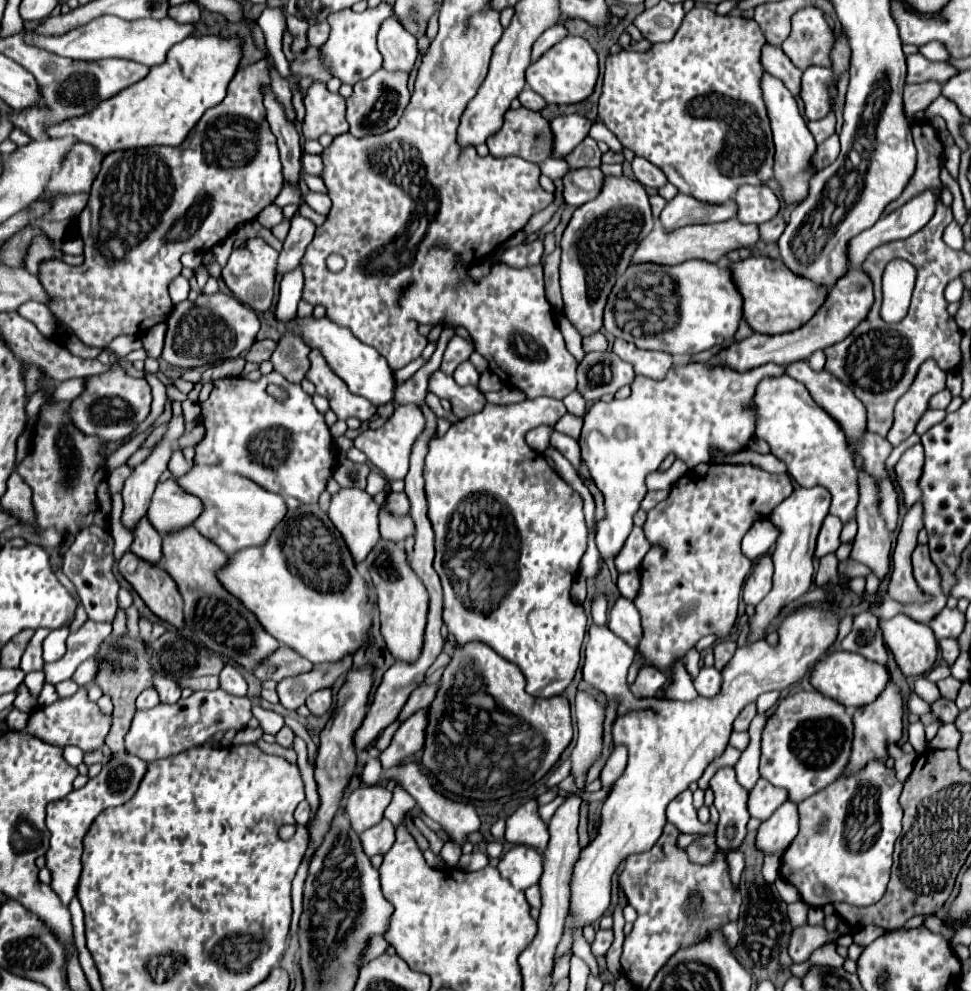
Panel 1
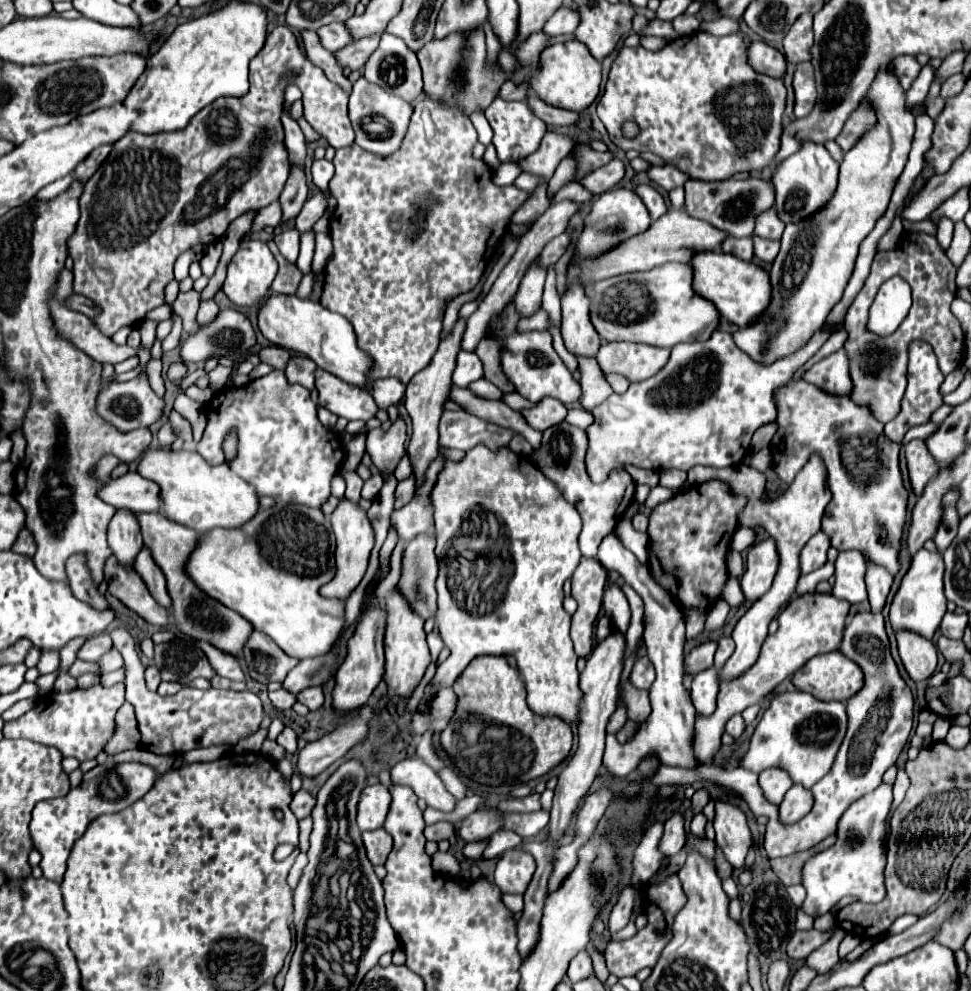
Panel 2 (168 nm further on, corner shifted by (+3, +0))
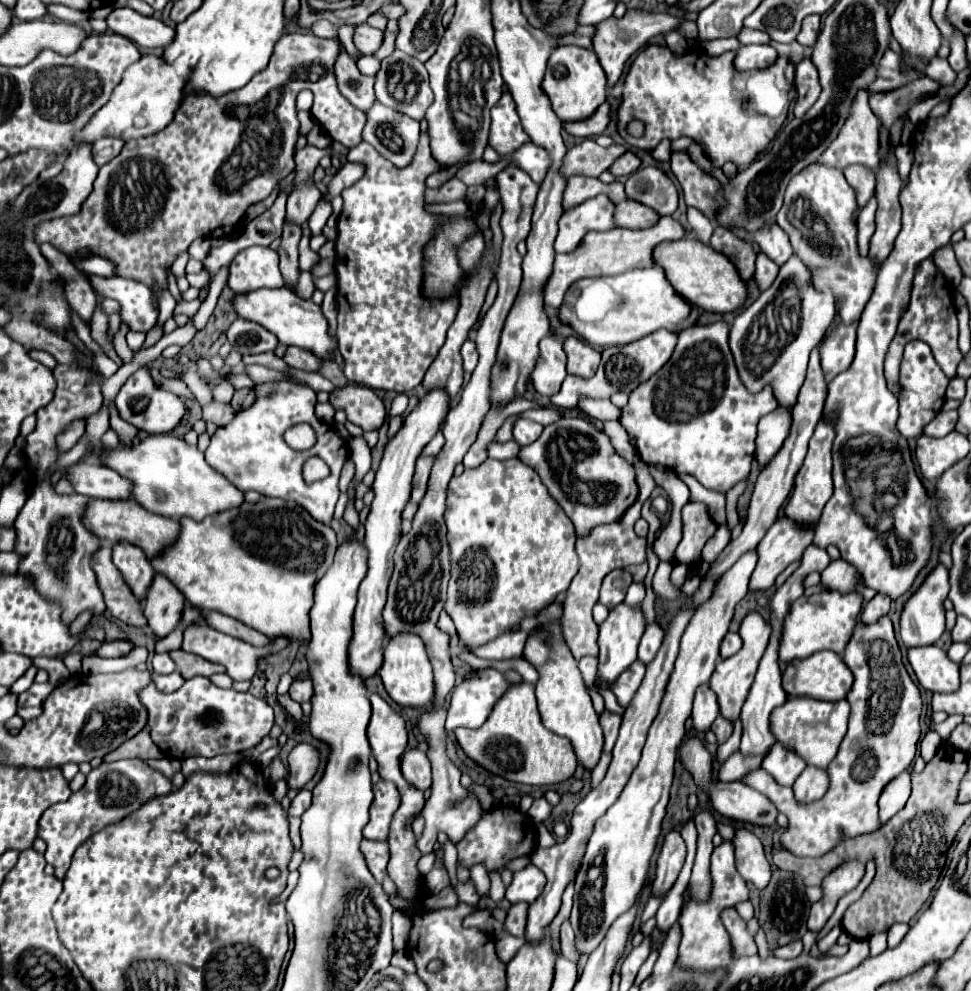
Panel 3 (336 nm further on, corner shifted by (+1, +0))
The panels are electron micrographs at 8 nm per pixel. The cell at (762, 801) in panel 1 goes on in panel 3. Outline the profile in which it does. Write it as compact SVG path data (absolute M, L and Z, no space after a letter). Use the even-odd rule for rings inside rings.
M776 744L768 756L762 762L762 768L766 772L770 772L770 776L776 780L776 784L780 786L792 786L794 780L802 774L802 770L806 768L804 760L800 760L794 752L784 750L780 744Z

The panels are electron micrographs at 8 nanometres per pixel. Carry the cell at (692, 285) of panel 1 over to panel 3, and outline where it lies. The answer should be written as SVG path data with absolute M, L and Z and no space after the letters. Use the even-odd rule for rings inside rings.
M660 266L624 272L610 278L586 278L568 288L564 304L560 306L560 318L572 326L572 330L594 346L618 346L640 340L660 328L670 332L682 332L698 324L700 310L668 284L666 272Z

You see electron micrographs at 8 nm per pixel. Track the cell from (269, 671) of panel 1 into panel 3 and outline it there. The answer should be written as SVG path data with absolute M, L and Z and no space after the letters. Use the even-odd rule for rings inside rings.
M206 612L204 614L204 620L206 620L208 626L212 626L212 628L216 628L216 630L228 634L228 636L240 638L240 640L252 644L252 646L262 648L262 646L272 644L272 640L268 636L264 636L264 634L256 632L254 628L248 628L246 624L240 624L240 620L230 618L230 616L224 616L220 612Z

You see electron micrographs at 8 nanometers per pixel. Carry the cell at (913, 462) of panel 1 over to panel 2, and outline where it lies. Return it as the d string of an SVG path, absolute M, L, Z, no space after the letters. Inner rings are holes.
M912 440L906 444L906 462L914 494L920 496L924 486L938 474L938 464L928 452L924 440Z

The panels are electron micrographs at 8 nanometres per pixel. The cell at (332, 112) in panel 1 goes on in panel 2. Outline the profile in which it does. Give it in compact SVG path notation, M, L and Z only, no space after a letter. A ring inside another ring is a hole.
M278 26L270 32L268 36L268 42L266 42L266 48L250 62L250 90L248 94L240 96L240 98L218 98L212 102L212 106L206 106L202 108L190 122L186 128L182 130L174 130L174 132L158 132L158 134L140 134L140 132L130 132L126 134L122 140L118 140L114 144L114 150L110 152L110 156L102 162L102 166L96 170L96 174L86 182L84 186L84 194L82 194L82 200L80 200L80 210L82 210L82 220L80 224L76 226L74 234L68 238L68 254L70 258L74 258L74 292L76 294L82 294L86 298L90 298L94 304L98 304L102 308L100 316L94 318L96 326L106 334L106 336L114 336L116 330L120 330L122 326L138 326L146 312L150 312L152 308L156 306L162 306L164 304L164 288L166 284L172 280L172 268L174 268L174 262L176 258L192 248L194 244L212 244L216 240L220 240L224 236L224 232L228 230L230 222L236 220L238 216L242 216L244 212L248 210L260 210L264 206L268 206L272 200L278 200L280 198L280 192L288 180L288 174L290 174L290 162L288 162L288 154L286 154L286 146L284 146L284 128L282 128L282 122L280 122L280 114L282 114L282 108L284 108L284 90L288 84L294 84L298 86L302 92L304 92L304 104L306 104L306 120L312 124L312 128L328 140L330 146L334 148L344 148L344 146L350 146L354 144L354 130L350 126L350 118L348 118L348 96L346 92L342 92L342 88L338 88L336 84L332 84L324 72L320 68L316 68L308 58L306 54L300 50L300 44L298 44L298 38L294 36L294 32L288 28L288 26ZM234 156L248 156L250 162L256 166L256 168L228 168L228 162L234 158Z

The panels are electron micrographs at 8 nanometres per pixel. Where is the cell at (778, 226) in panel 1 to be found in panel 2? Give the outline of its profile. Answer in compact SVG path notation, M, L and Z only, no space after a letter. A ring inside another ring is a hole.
M754 236L754 254L756 254L756 258L772 264L774 258L778 256L778 250L780 250L780 242L776 242L776 240L762 240L762 238Z

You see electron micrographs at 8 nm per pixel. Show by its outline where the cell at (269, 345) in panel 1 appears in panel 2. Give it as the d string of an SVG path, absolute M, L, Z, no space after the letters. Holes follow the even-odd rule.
M268 346L268 348L260 350L260 358L262 358L262 362L270 364L272 368L284 370L288 360L290 360L290 352L286 348L280 348L280 346Z

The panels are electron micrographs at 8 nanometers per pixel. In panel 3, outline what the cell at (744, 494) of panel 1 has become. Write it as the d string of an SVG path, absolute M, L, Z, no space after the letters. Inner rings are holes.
M688 502L682 508L684 536L676 548L674 560L676 564L686 564L690 568L698 568L702 562L702 548L710 536L714 536L718 524L710 516L710 508L702 502Z

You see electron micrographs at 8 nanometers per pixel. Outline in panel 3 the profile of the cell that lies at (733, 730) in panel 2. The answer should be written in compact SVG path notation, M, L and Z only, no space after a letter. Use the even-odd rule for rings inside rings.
M718 716L718 718L714 720L712 730L714 730L716 736L718 736L718 744L722 744L724 740L728 740L728 736L732 736L732 728L734 728L734 724L732 724L730 720L724 720L724 716Z

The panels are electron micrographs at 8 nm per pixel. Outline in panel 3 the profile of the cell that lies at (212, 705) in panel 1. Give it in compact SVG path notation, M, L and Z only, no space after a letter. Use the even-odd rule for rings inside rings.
M194 676L172 694L156 690L156 684L140 688L138 700L148 712L148 728L152 742L168 758L190 758L190 756L218 756L230 752L242 752L254 748L274 726L272 706L250 692L222 690L204 676Z

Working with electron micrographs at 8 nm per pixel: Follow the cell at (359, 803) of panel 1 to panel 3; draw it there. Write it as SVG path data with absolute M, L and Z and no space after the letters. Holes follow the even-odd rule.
M380 780L374 786L374 802L370 806L370 822L364 826L364 838L386 840L390 830L390 820L400 806L400 794L394 784Z

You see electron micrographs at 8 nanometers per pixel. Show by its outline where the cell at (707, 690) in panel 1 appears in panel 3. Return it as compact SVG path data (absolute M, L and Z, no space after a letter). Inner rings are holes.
M708 684L698 686L696 696L694 696L694 708L692 708L692 718L694 718L694 728L696 730L708 730L712 722L718 718L720 706L716 704L716 694Z

